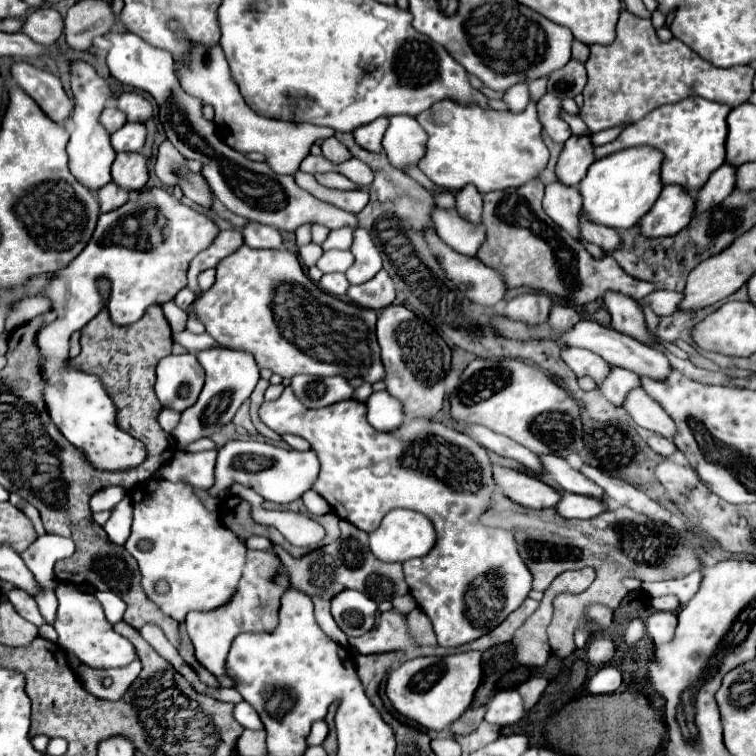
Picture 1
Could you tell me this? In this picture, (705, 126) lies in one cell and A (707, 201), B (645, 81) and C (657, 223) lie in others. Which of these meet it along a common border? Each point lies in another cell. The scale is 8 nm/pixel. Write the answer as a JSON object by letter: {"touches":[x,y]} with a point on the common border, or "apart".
{"A":{"touches":[709,176]},"B":{"touches":[677,102]},"C":{"touches":[682,186]}}

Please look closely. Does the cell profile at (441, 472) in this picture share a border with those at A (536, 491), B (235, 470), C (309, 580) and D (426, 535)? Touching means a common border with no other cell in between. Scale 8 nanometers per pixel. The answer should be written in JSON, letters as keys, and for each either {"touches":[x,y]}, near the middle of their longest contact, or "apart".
{"A":{"touches":[493,477]},"B":{"touches":[319,466]},"C":{"touches":[355,526]},"D":{"touches":[418,512]}}

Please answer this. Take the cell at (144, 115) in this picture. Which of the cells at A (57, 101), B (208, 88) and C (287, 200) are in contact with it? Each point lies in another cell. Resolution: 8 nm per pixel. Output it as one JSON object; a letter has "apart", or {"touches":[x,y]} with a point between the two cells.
{"A":"apart","B":"apart","C":{"touches":[146,96]}}

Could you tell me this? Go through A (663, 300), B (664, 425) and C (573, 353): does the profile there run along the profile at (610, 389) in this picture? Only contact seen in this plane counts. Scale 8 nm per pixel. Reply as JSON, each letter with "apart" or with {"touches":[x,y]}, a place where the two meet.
{"A":"apart","B":{"touches":[628,392]},"C":{"touches":[606,376]}}

